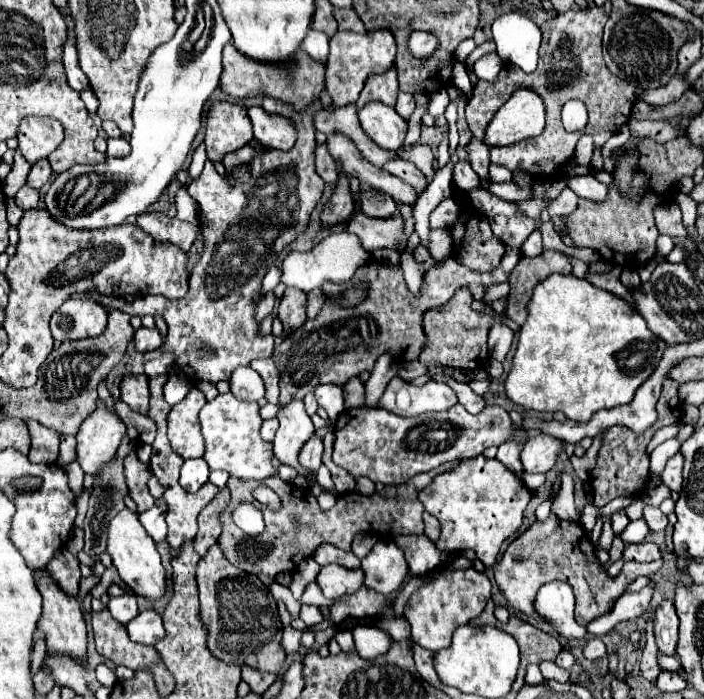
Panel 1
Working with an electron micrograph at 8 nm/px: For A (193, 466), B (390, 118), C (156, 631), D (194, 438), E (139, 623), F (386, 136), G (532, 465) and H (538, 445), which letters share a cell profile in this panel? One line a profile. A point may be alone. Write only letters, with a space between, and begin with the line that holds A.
A
B F
C E
D
G H

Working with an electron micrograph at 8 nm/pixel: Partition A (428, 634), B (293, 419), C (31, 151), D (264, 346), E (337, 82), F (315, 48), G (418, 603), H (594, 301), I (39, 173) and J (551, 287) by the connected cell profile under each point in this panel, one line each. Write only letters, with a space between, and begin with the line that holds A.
A G
B
C
D
E
F
H J
I

